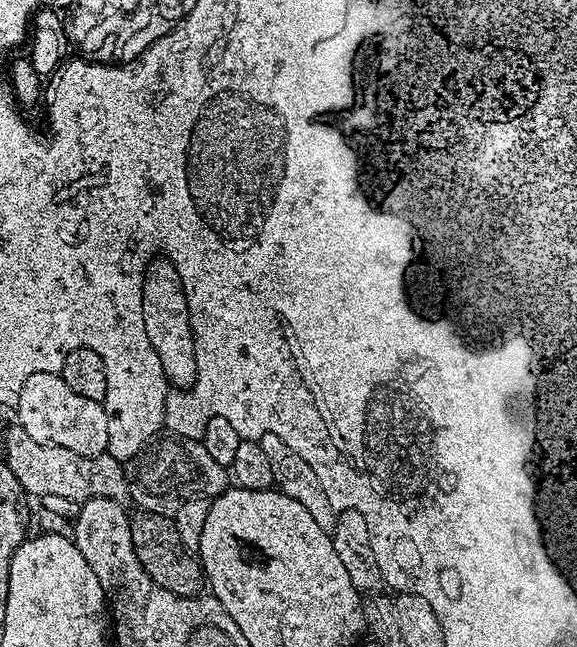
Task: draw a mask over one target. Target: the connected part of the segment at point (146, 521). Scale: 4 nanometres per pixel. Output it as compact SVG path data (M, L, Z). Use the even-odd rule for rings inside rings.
M137 511L129 519L130 542L134 546L134 554L146 570L146 574L162 590L170 590L179 596L195 596L205 587L204 570L199 559L178 538L176 522L172 516L163 516L157 512Z

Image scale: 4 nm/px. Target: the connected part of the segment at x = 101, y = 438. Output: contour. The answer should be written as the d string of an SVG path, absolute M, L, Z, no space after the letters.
M55 371L32 372L26 382L22 382L22 390L18 394L14 411L18 419L18 426L34 438L39 444L53 444L59 448L72 450L79 456L103 456L108 451L108 415L103 403L99 400L82 398L82 394L74 394L70 386Z

